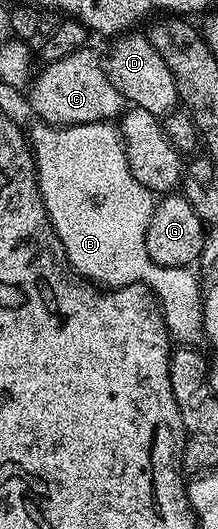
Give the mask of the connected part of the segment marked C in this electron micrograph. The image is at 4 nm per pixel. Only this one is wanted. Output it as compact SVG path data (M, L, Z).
M92 47L76 50L74 54L43 64L41 68L38 78L30 85L30 105L38 119L45 124L61 127L97 121L110 123L121 118L127 108L126 98L114 85L103 58L101 61Z

